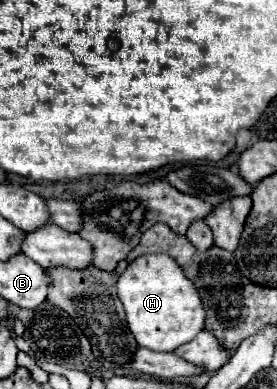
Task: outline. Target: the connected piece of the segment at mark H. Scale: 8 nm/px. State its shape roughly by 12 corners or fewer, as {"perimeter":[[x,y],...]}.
{"perimeter":[[168,254],[118,280],[138,346],[174,352],[204,330],[196,286]]}

